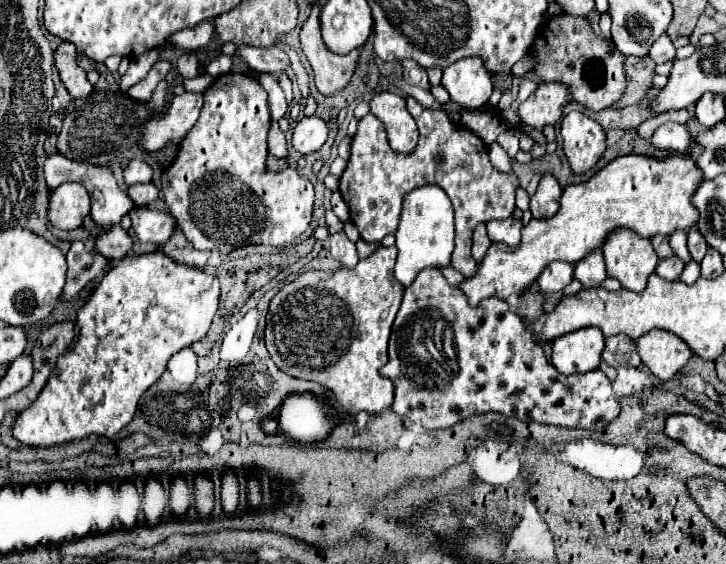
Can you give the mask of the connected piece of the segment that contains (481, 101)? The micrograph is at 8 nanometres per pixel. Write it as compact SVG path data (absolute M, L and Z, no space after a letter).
M466 57L466 59L460 59L460 61L452 63L450 67L446 67L444 75L442 75L442 87L450 93L450 99L454 103L468 107L468 109L484 107L492 95L490 73L484 69L484 63L480 57Z

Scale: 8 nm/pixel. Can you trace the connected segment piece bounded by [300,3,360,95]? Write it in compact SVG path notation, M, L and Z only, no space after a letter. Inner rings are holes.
M314 3L312 13L300 31L300 45L314 71L314 83L318 91L324 95L332 95L338 89L346 87L346 83L350 81L354 65L358 63L358 57L360 57L360 49L348 55L332 53L322 41L320 11L322 7Z

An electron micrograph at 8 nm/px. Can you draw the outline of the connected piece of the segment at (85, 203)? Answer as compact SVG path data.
M64 183L50 195L48 219L56 229L78 229L90 215L90 195L80 183Z

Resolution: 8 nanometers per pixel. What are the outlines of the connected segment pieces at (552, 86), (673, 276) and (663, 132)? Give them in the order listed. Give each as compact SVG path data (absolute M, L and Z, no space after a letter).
M540 83L538 89L524 103L520 103L520 121L542 131L546 125L554 125L560 121L570 99L570 87L566 87L564 83Z
M670 257L670 259L664 259L664 261L658 263L656 273L658 273L658 277L662 277L662 279L676 281L676 279L680 277L682 269L684 269L684 263L682 263L678 257Z
M664 123L652 137L652 145L662 147L666 151L676 151L676 153L686 153L692 143L692 135L686 125L680 123Z

